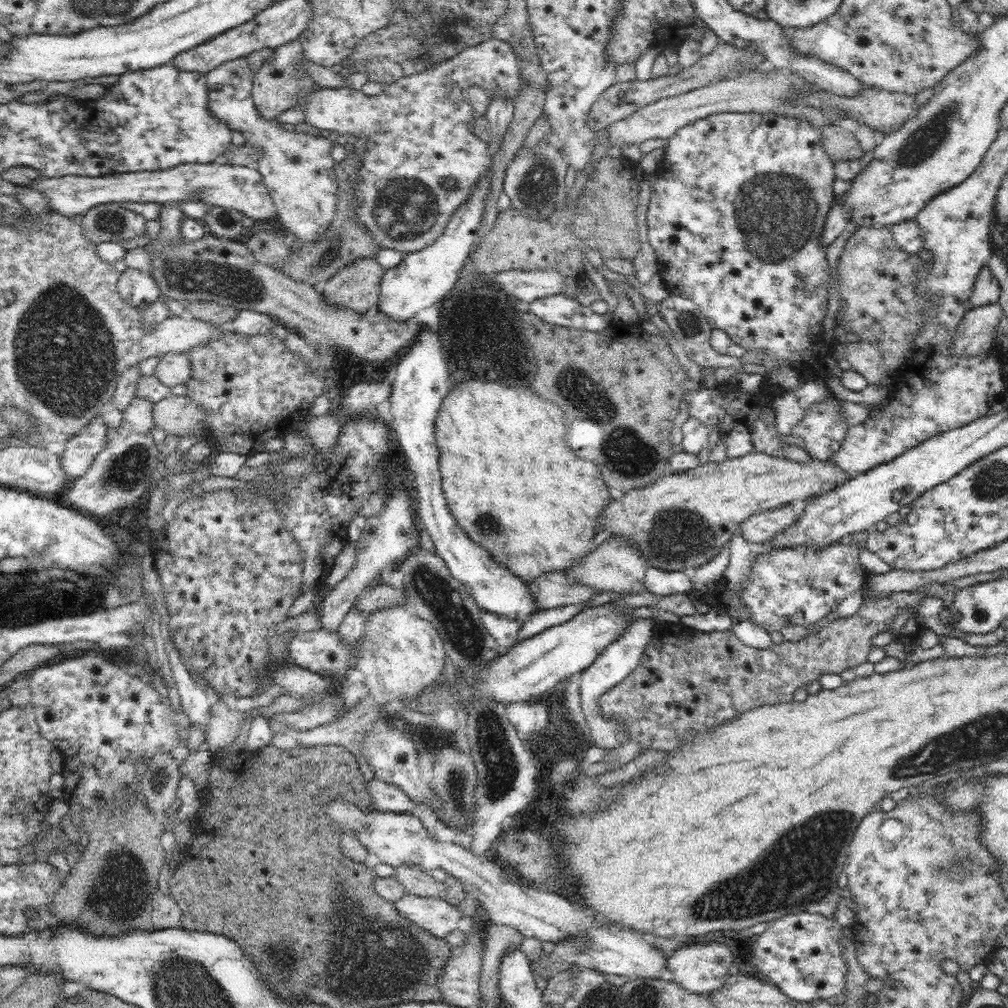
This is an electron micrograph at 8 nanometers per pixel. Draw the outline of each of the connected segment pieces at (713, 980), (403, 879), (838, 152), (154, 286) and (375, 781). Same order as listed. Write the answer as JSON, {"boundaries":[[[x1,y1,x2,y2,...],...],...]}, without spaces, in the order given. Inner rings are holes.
{"boundaries":[[[720,942,682,947,667,958,673,980,692,994,712,993,722,988,732,965,732,952]],[[419,864,394,867,394,877,402,883,406,894,440,898,451,902,443,882,436,881,431,872,424,871]],[[846,118,822,128,822,143,836,164,839,161,861,160,865,155,856,138,859,122]],[[135,268,126,269,117,283,118,292,125,302,137,308,146,308,156,302,161,289,155,280]],[[375,777,368,782,366,786,372,795,373,808,382,812,407,812,408,814,416,810,417,803,414,803,414,799,400,787]]]}

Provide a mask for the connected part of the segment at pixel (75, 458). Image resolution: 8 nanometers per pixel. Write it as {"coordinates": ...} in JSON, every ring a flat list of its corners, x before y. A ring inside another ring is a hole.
{"coordinates":[[99,415,66,442,60,458,60,467,68,475,65,490,72,488,78,474,84,474,90,468,92,460,104,450,106,444,108,428]]}

